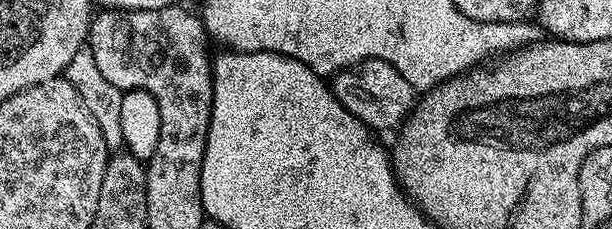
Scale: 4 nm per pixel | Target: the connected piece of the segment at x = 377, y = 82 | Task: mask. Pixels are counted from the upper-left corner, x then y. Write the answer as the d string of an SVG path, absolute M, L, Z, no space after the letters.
M367 58L355 68L340 71L331 79L330 92L337 102L343 104L345 110L373 132L392 129L395 131L412 113L412 107L418 101L418 92L409 84L406 76L402 76L398 68L377 58Z

